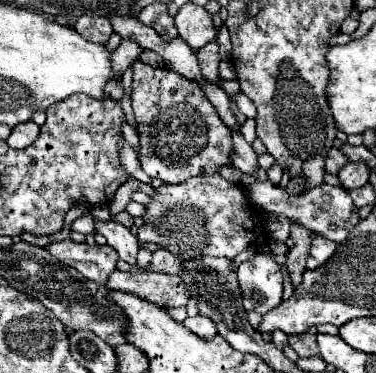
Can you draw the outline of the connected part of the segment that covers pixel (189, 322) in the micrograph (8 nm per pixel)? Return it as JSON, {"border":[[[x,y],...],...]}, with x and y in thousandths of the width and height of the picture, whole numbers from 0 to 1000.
{"border":[[[513,847],[513,853],[492,853],[487,863],[503,885],[513,885],[524,901],[545,906],[545,912],[561,912],[572,895],[577,895],[577,879],[566,869],[561,853],[545,853],[545,847]]]}

